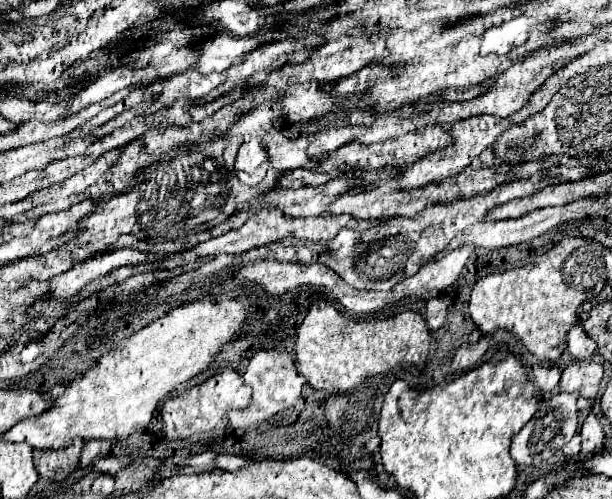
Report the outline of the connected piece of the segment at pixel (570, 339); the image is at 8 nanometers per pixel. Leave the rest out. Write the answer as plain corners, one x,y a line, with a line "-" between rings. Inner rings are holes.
575,325
575,329
567,333
567,351
571,353
573,359
581,359
581,361
587,361
593,357
595,343
587,337
581,325

